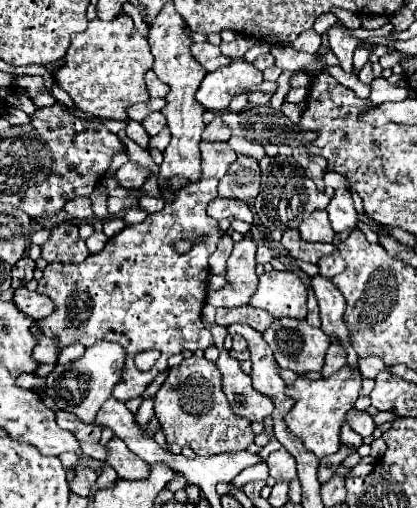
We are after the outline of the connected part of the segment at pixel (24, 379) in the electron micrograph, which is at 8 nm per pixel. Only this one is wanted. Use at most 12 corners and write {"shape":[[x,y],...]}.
{"shape":[[20,374],[16,384],[20,388],[44,388],[44,378],[34,374]]}

